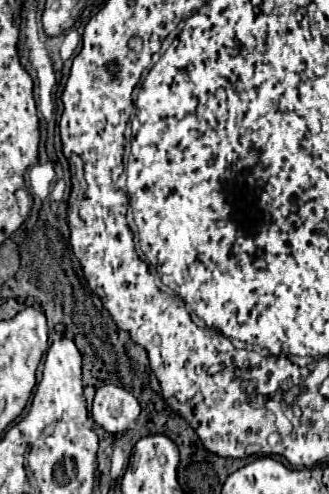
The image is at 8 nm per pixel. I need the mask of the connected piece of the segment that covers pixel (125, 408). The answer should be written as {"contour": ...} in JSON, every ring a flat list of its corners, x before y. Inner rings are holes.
{"contour":[[105,384,97,388,91,416,103,430,111,434,123,432,137,420,139,412,141,406,137,398,127,390,113,384]]}

